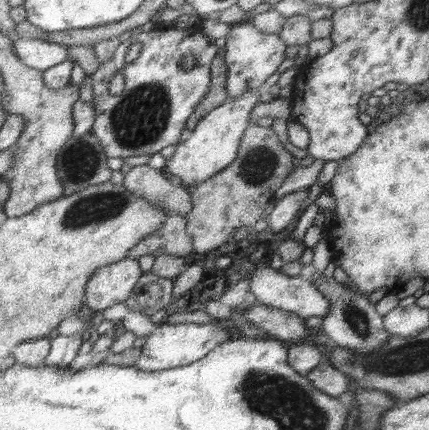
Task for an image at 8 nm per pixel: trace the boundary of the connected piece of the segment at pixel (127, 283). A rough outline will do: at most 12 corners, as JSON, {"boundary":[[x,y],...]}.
{"boundary":[[130,257],[101,267],[87,283],[97,312],[125,302],[143,273]]}

